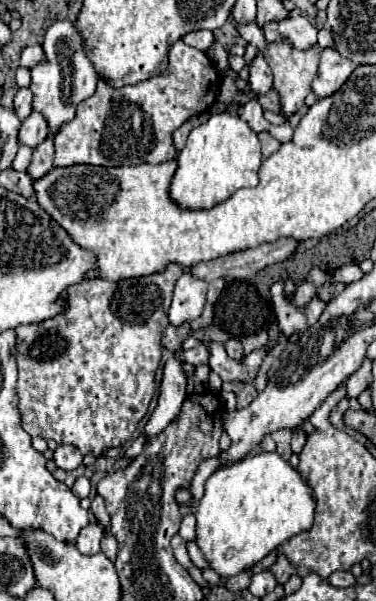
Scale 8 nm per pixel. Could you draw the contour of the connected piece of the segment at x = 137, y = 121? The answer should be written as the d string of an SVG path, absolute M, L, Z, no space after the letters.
M177 40L169 50L169 72L161 76L153 76L149 80L143 80L135 86L121 86L115 88L107 80L99 78L95 94L79 104L77 114L71 122L63 124L53 140L55 140L55 166L75 166L75 164L93 164L93 166L131 166L139 162L159 164L165 160L175 158L175 148L171 142L173 130L177 130L183 122L187 122L193 116L199 116L205 112L215 100L219 92L219 74L213 66L213 62L207 58L205 52L199 52L197 48L191 48Z

